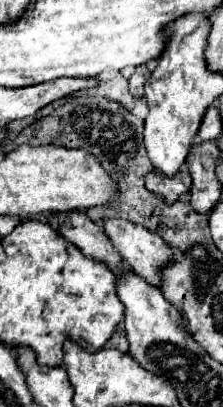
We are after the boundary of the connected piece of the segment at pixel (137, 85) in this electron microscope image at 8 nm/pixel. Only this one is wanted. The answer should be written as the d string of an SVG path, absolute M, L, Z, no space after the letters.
M142 64L142 66L138 66L136 68L136 72L132 74L132 78L130 78L130 92L132 92L132 96L136 96L136 98L140 98L142 94L144 94L144 82L150 78L150 70Z

